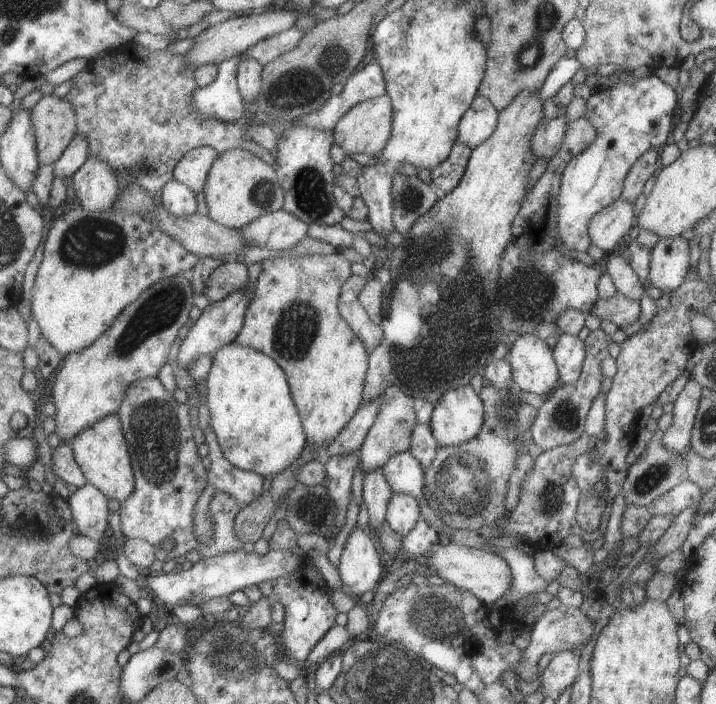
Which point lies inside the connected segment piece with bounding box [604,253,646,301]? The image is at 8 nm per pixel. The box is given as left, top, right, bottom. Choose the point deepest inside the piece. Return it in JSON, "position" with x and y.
{"position":[628,283]}

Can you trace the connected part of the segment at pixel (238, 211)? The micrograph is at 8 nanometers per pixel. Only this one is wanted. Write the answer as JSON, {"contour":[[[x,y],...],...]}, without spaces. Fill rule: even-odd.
{"contour":[[[243,148],[228,149],[215,158],[203,192],[209,207],[208,216],[231,229],[241,229],[262,215],[283,208],[284,189],[280,186],[275,169]]]}

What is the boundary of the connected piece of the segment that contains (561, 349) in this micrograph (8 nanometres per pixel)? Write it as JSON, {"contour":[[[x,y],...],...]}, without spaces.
{"contour":[[[562,333],[558,337],[553,357],[562,383],[572,384],[580,378],[585,354],[584,341],[580,340],[578,335]]]}

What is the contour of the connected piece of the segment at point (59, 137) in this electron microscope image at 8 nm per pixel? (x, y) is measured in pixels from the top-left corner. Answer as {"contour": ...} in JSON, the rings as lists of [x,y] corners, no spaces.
{"contour":[[[44,95],[31,109],[40,165],[53,165],[77,133],[72,103],[57,95]]]}

